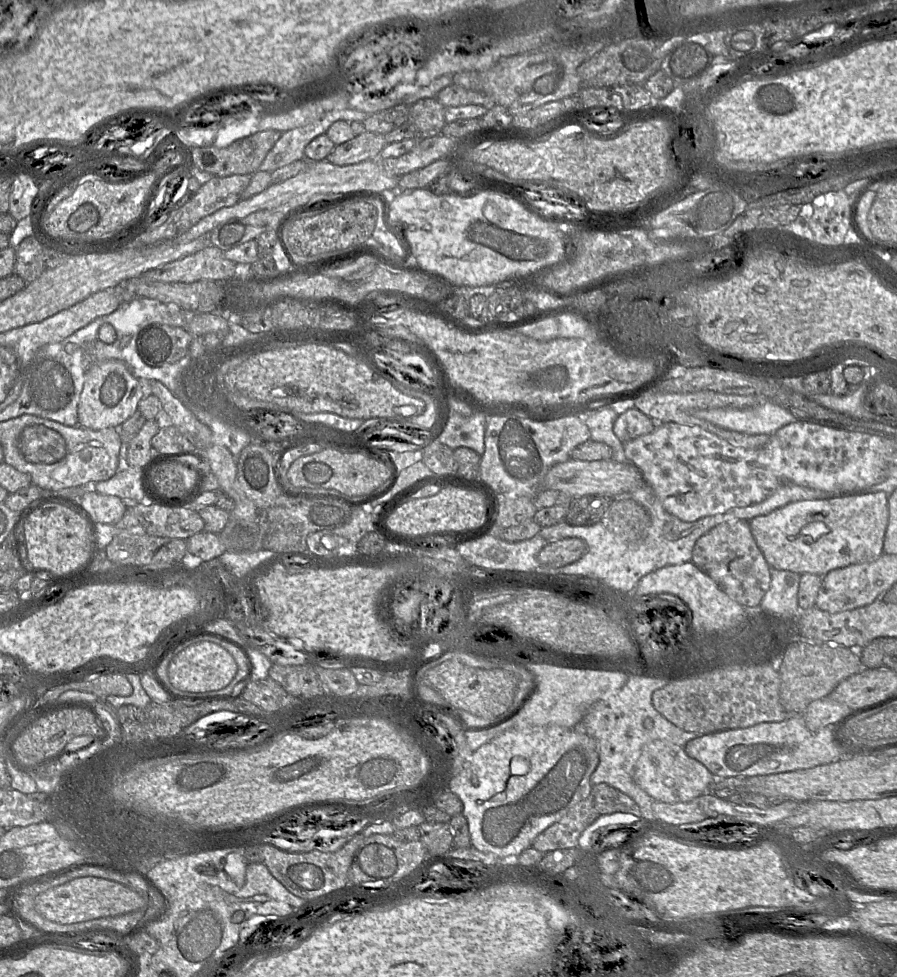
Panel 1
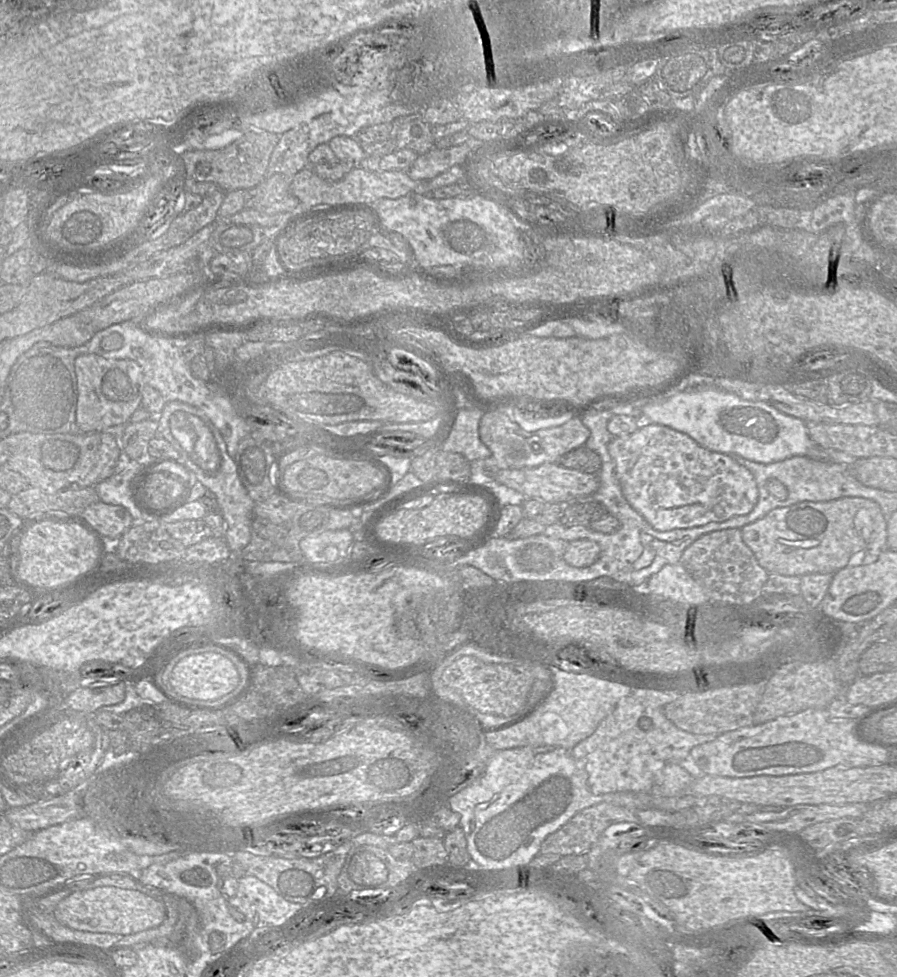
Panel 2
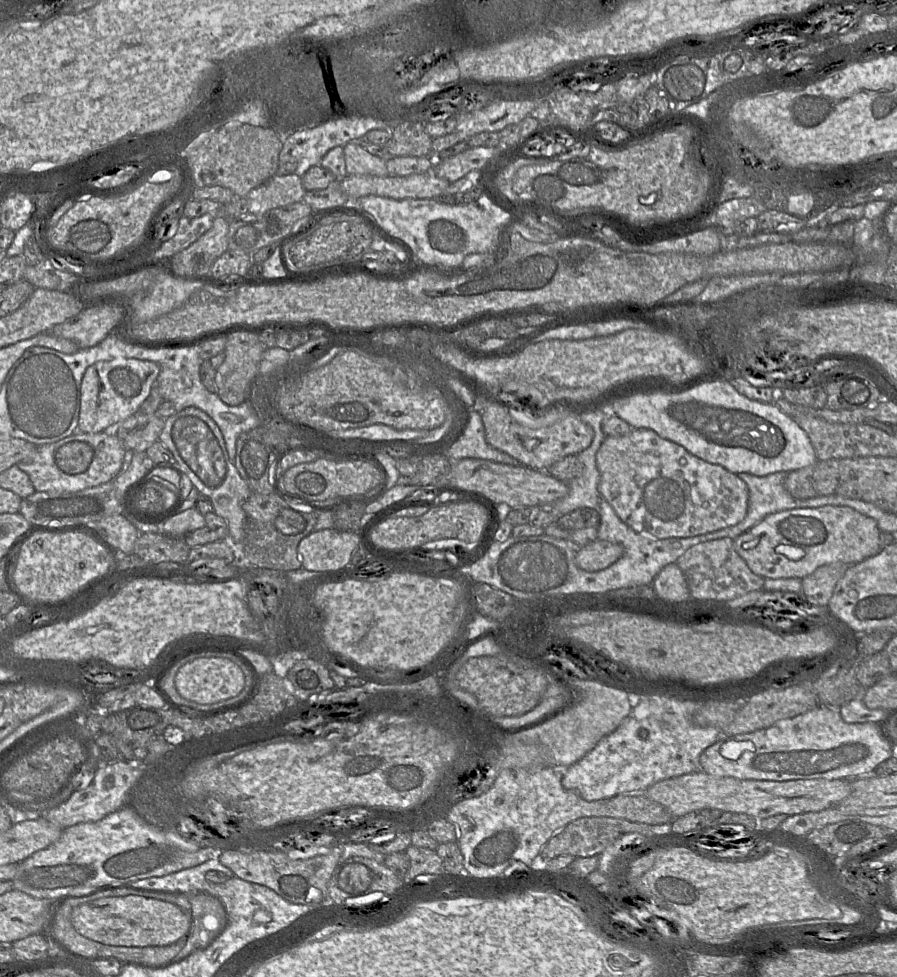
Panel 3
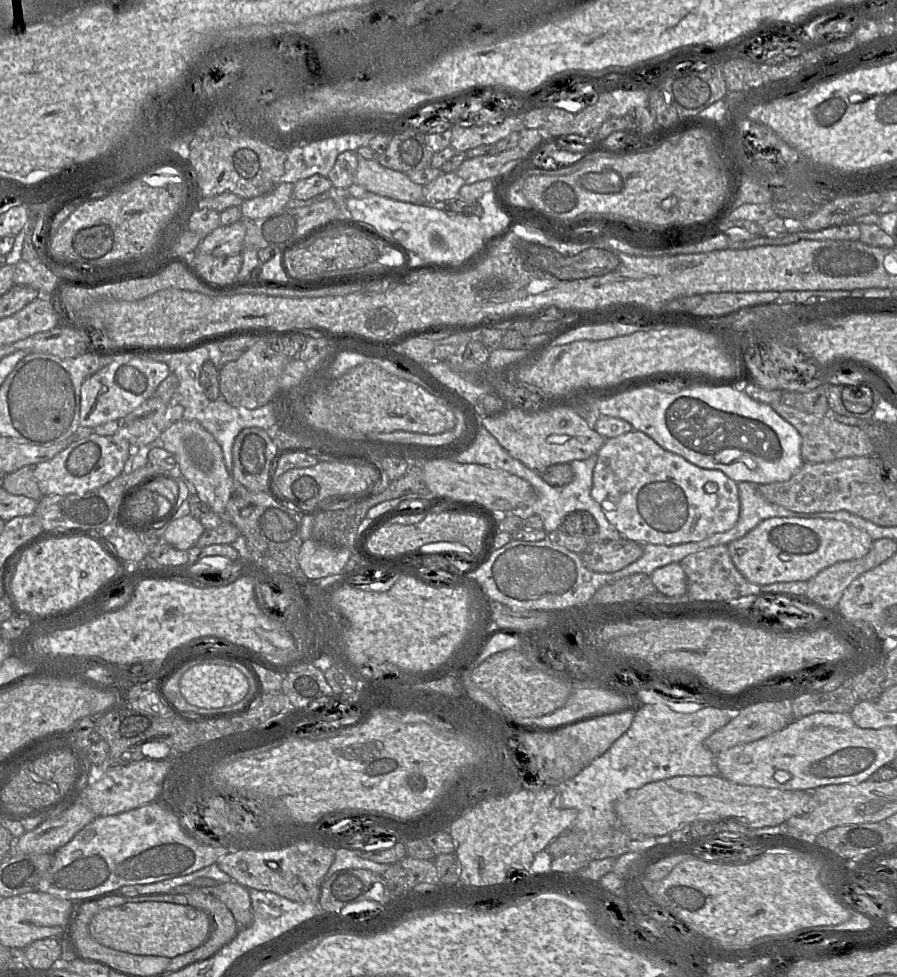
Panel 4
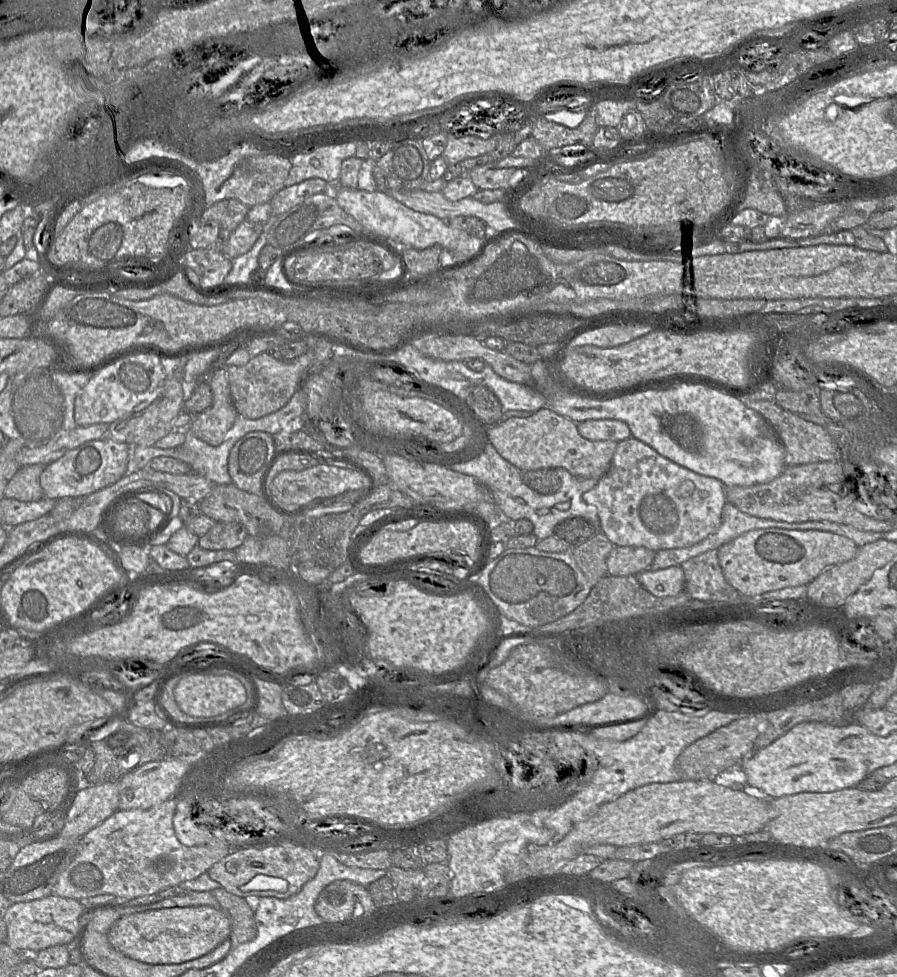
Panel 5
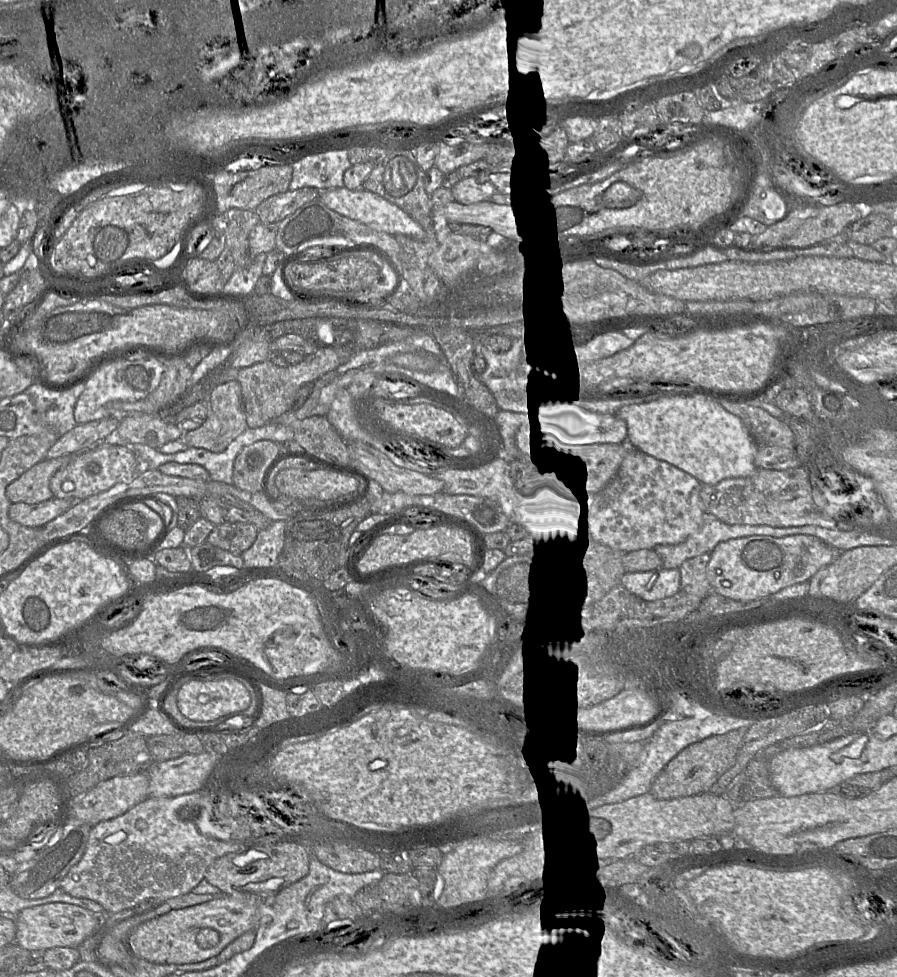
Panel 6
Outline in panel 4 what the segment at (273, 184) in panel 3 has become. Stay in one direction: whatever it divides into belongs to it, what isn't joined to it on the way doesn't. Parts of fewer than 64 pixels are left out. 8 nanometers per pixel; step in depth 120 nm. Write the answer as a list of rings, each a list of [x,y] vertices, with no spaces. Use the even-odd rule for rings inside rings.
[[[283,182],[273,190],[250,199],[244,199],[240,206],[242,219],[258,219],[281,211],[292,198],[294,184]]]

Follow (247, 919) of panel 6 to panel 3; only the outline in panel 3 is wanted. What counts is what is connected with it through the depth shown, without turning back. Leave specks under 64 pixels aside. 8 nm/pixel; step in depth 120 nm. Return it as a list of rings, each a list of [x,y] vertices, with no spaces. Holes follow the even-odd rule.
[[[136,895],[101,897],[74,907],[70,922],[80,935],[102,944],[165,946],[187,936],[191,927],[191,908],[183,910],[175,903]]]

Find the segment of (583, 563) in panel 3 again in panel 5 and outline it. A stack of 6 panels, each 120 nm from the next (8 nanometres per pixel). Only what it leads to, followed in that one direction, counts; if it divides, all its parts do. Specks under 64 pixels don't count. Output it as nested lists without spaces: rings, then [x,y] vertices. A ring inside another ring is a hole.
[[[614,546],[607,558],[607,574],[636,575],[649,568],[655,551],[642,546]]]

